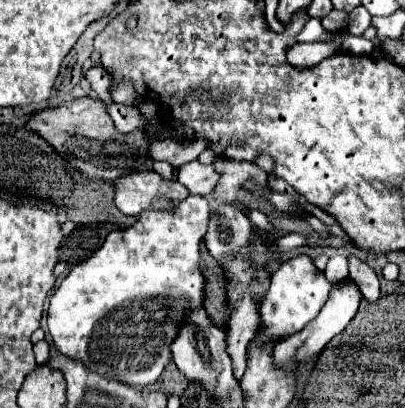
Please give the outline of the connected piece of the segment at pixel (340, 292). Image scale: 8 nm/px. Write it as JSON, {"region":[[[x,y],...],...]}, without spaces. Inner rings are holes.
{"region":[[[344,278],[344,280],[336,282],[336,284],[332,284],[330,296],[328,296],[326,304],[322,306],[318,318],[314,318],[302,332],[286,338],[284,342],[280,342],[280,344],[274,348],[274,358],[278,360],[276,364],[282,366],[282,364],[286,364],[286,360],[292,360],[292,358],[296,358],[300,364],[308,364],[308,360],[310,360],[312,354],[318,354],[336,334],[340,334],[340,332],[346,330],[346,326],[350,324],[350,320],[354,318],[354,314],[356,314],[356,310],[358,310],[360,300],[362,300],[362,294],[360,294],[360,290],[358,290],[358,286],[356,286],[354,280]]]}

